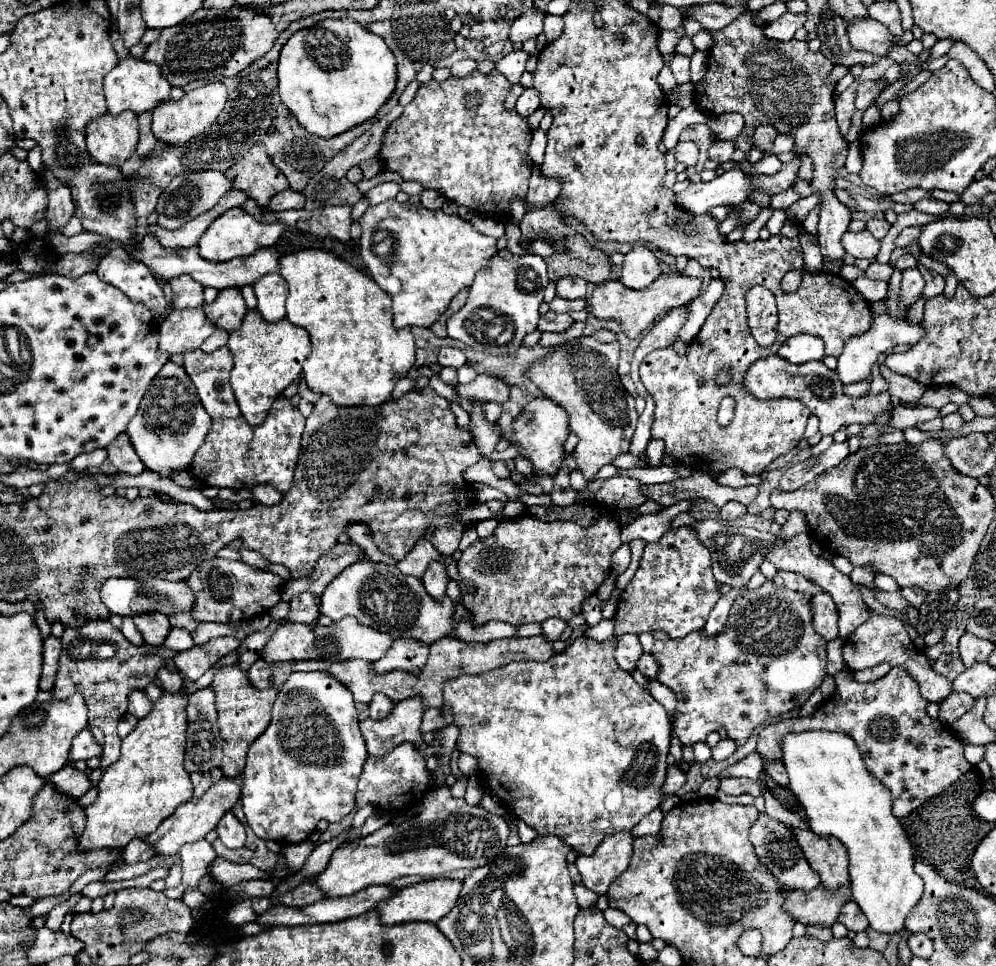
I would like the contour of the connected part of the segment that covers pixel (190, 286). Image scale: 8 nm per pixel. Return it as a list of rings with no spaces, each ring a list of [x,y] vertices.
[[[177,276],[171,280],[173,288],[173,308],[199,308],[205,304],[203,286],[197,284],[191,276]]]

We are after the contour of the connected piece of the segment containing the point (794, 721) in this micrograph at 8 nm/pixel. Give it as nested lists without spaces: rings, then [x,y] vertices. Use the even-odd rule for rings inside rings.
[[[893,668],[881,680],[867,684],[855,682],[849,672],[837,672],[835,684],[835,694],[825,698],[813,716],[779,720],[765,726],[757,741],[760,755],[769,761],[782,762],[780,741],[791,732],[843,732],[855,740],[869,772],[891,790],[897,818],[909,816],[927,800],[943,794],[971,768],[963,756],[965,744],[945,724],[927,716],[925,706],[929,702],[919,694],[917,682],[903,668]]]

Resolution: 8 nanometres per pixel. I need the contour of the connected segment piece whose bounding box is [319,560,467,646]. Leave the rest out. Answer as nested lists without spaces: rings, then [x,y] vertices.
[[[369,560],[347,566],[331,580],[331,584],[321,594],[319,612],[335,622],[345,616],[355,616],[361,624],[377,628],[379,632],[395,638],[413,638],[427,646],[455,630],[463,614],[467,614],[461,604],[453,608],[453,602],[449,598],[445,598],[443,602],[433,600],[425,592],[425,586],[419,578],[401,574],[397,566]]]

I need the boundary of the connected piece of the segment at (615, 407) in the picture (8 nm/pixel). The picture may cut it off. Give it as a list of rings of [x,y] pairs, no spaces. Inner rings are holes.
[[[583,340],[577,344],[567,342],[557,348],[559,350],[551,356],[533,364],[529,368],[529,376],[545,396],[567,410],[571,432],[579,436],[579,444],[573,452],[577,458],[577,468],[587,480],[595,480],[603,466],[629,452],[629,440],[633,438],[639,418],[635,398],[623,388],[617,374],[619,342],[601,344],[595,340],[595,346],[587,346],[587,340]]]

